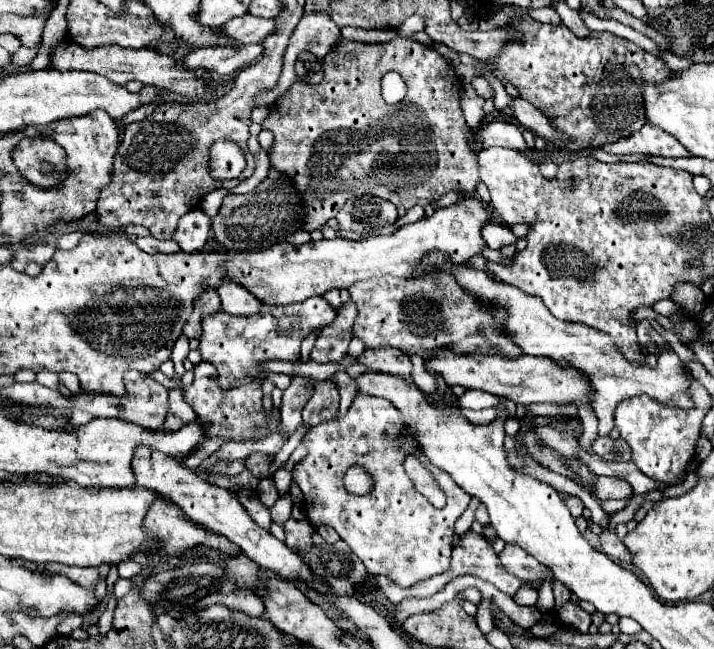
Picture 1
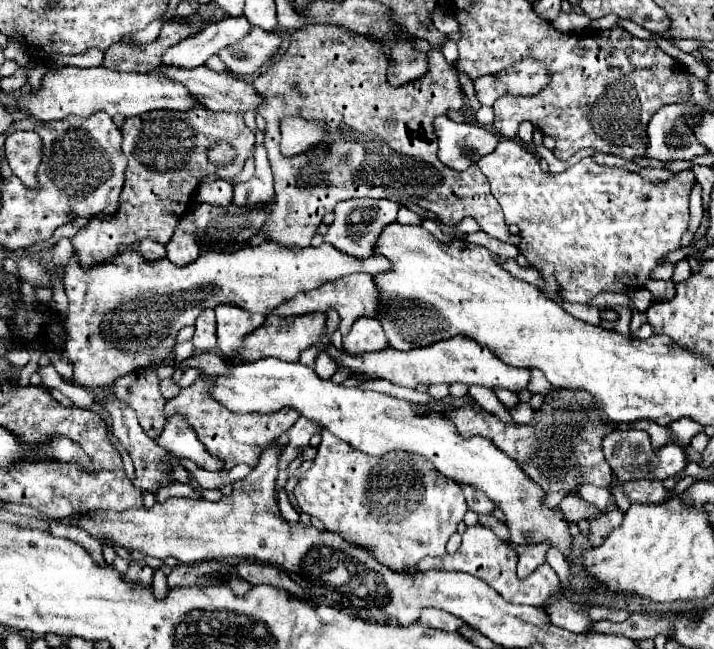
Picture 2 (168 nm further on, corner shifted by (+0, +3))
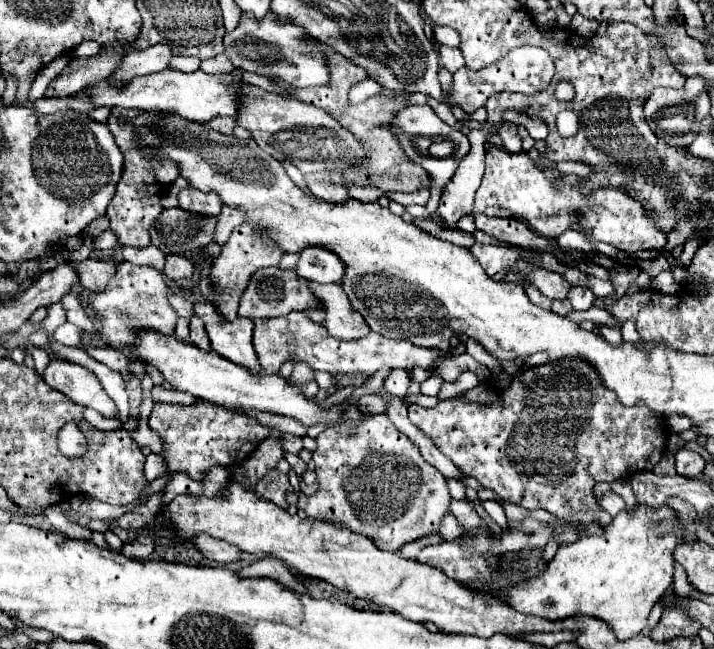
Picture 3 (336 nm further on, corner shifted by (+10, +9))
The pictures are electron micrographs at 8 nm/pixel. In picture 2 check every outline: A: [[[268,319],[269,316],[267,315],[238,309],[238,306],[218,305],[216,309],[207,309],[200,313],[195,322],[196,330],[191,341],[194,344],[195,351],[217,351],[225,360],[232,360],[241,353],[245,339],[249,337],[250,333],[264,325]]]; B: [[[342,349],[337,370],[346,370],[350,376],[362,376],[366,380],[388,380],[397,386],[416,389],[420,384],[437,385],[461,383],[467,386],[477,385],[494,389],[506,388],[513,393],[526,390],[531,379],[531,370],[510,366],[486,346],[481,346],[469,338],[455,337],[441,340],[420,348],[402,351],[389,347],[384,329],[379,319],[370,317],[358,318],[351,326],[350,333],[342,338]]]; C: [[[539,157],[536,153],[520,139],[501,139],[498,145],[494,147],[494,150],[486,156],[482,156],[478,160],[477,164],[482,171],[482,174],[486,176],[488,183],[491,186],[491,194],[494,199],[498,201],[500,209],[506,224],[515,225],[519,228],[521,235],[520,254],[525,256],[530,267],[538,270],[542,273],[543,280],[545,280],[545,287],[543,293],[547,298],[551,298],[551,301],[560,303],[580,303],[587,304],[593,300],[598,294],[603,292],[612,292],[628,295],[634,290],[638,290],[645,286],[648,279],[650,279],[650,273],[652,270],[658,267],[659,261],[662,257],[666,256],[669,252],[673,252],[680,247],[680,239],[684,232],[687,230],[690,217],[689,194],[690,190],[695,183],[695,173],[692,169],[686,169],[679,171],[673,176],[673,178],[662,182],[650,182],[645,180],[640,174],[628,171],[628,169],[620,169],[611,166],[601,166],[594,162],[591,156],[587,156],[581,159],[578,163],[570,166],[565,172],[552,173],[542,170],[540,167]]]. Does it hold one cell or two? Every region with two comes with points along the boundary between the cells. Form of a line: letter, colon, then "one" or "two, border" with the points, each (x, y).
A: two, border (215, 309), (215, 330), (217, 350)
B: two, border (388, 347), (378, 351), (356, 354), (342, 349)
C: one

